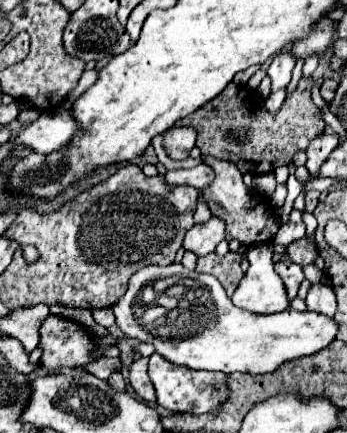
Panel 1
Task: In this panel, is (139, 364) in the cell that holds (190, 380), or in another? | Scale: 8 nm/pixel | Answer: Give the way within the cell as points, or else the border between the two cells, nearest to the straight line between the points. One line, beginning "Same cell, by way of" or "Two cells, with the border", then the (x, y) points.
Two cells, with the border (149, 358), (148, 375), (151, 376), (152, 385), (154, 385), (156, 394), (155, 401)

